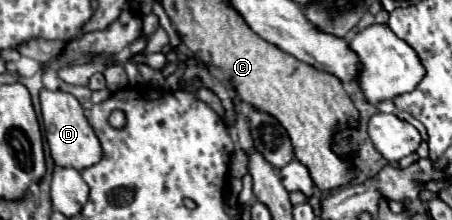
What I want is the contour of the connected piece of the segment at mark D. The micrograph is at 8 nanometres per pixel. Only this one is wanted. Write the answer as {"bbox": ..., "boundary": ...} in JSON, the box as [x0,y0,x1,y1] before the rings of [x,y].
{"bbox":[40,88,102,170],"boundary":[[[44,88],[40,92],[40,104],[42,104],[42,120],[44,120],[46,140],[48,140],[50,154],[54,158],[56,166],[84,170],[88,166],[98,164],[98,160],[102,160],[100,142],[84,116],[84,108],[80,106],[80,102],[72,94],[66,94],[62,90],[50,92]]]}

